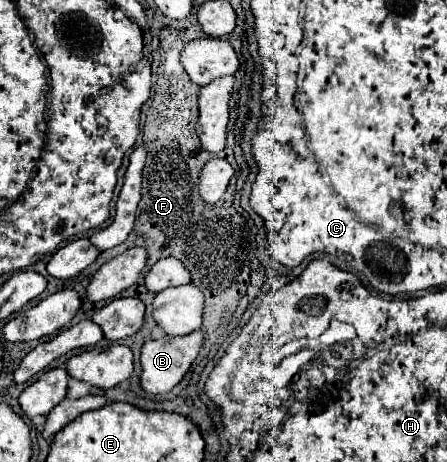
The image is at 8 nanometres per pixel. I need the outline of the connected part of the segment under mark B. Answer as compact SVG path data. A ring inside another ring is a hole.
M196 330L188 336L164 336L160 340L146 342L142 346L142 356L140 356L140 364L142 364L140 384L142 384L142 388L152 394L170 392L184 378L184 374L190 370L202 344L204 344L204 330Z

